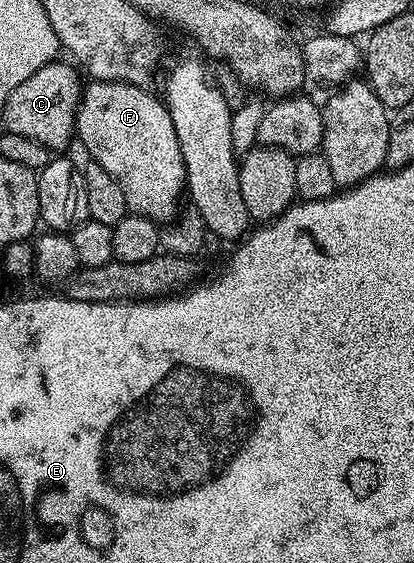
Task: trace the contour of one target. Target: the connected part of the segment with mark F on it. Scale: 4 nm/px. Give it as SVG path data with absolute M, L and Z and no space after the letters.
M88 82L83 89L79 110L75 113L75 135L78 142L79 139L83 142L84 149L91 151L93 162L101 165L101 169L109 172L117 185L121 185L130 214L144 215L156 221L171 221L180 214L179 198L185 195L185 161L181 157L177 129L173 129L173 117L167 111L166 102L149 92L147 87L134 87L132 83Z

